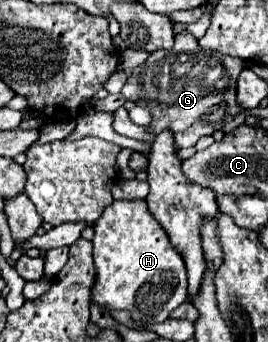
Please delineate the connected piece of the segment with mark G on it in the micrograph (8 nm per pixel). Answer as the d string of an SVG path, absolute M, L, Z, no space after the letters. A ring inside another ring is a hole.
M189 32L177 34L172 50L165 52L159 50L151 54L141 66L133 68L133 74L129 76L127 84L123 86L123 96L131 102L139 102L141 98L147 98L147 108L151 110L151 124L149 126L135 126L127 114L125 108L117 108L113 112L113 130L121 136L153 144L157 134L163 130L169 130L175 140L175 148L191 148L197 144L197 140L205 134L213 134L215 130L223 128L227 122L235 118L235 114L241 110L235 102L235 86L237 86L237 76L243 70L243 60L233 58L221 52L207 52L200 48L197 38ZM181 54L185 54L187 62L191 62L191 54L197 54L199 60L193 60L193 66L187 66L187 74L197 74L197 76L173 76L173 66L175 62L181 60Z

